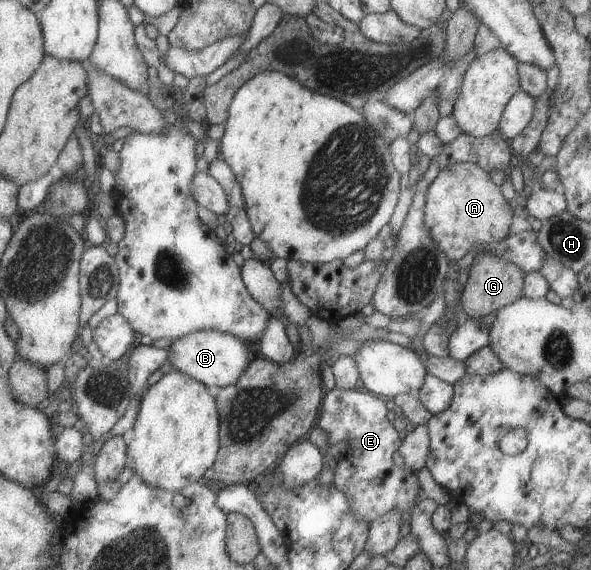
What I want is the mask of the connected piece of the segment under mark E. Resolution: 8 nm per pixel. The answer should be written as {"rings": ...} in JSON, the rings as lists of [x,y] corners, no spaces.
{"rings":[[[334,387],[332,390],[324,391],[322,410],[317,424],[327,437],[327,450],[322,453],[322,456],[323,464],[334,473],[333,486],[347,496],[355,517],[363,519],[368,524],[391,509],[397,509],[401,514],[408,512],[418,489],[421,488],[414,472],[407,467],[396,467],[393,464],[392,454],[399,448],[402,434],[396,432],[393,424],[386,420],[386,412],[385,400],[369,391],[358,392],[354,389],[343,390]]]}

